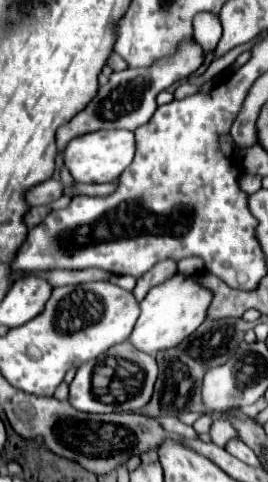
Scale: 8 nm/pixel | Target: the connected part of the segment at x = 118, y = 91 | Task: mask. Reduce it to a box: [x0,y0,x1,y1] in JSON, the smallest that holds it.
[56,47,204,151]

